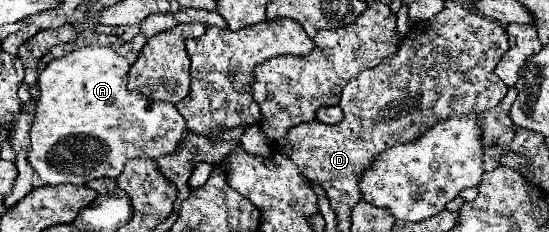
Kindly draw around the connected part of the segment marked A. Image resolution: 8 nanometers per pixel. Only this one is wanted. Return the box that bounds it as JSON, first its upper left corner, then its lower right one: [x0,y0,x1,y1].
[27,46,185,184]

